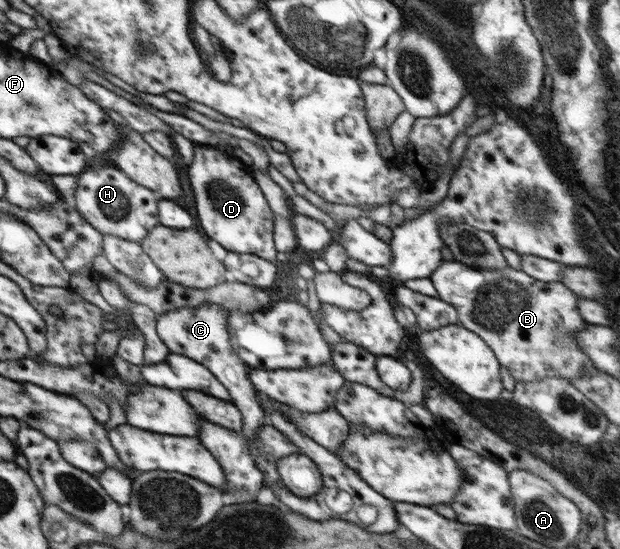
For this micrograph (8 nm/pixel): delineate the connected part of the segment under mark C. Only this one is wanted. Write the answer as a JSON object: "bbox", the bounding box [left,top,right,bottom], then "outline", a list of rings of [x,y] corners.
{"bbox":[157,304,268,442],"outline":[[[206,304],[206,306],[188,308],[188,310],[180,308],[180,310],[168,311],[157,317],[157,335],[170,352],[187,356],[202,364],[229,390],[231,402],[243,416],[243,428],[240,433],[250,442],[255,441],[259,430],[268,421],[267,416],[264,416],[264,410],[254,400],[254,388],[249,379],[250,368],[232,350],[227,329],[229,314],[230,312],[226,312],[222,306],[216,306],[216,304]]]}

